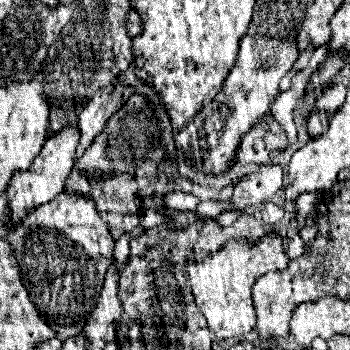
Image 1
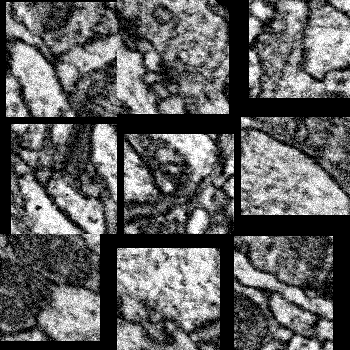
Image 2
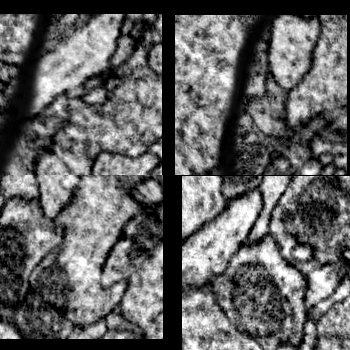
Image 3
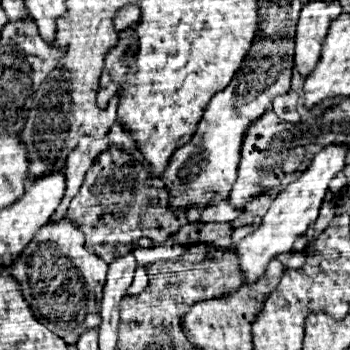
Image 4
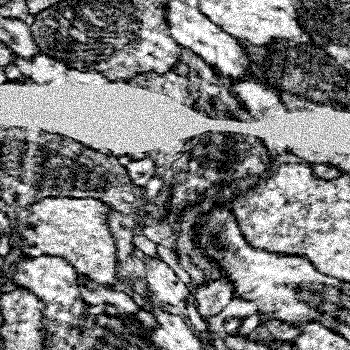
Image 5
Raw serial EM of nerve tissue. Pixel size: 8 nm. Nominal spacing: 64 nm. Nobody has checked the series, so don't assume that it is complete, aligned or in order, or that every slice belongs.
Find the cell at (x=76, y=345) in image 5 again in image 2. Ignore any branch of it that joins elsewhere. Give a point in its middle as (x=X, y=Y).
(x=196, y=49)

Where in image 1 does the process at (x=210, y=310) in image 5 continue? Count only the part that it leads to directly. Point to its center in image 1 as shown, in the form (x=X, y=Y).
(x=277, y=140)

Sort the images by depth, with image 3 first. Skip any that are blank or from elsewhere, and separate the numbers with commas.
3, 4, 2, 1, 5

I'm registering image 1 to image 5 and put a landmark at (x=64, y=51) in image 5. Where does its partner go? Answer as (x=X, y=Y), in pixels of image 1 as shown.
(x=84, y=297)

